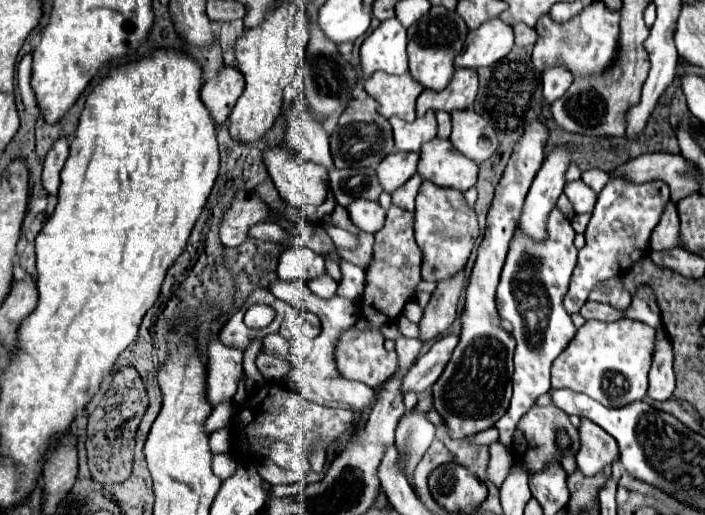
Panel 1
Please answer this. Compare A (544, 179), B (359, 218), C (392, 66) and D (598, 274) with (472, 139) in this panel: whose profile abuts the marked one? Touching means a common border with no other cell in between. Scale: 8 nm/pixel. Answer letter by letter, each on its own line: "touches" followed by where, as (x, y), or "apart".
A: apart
B: apart
C: apart
D: apart

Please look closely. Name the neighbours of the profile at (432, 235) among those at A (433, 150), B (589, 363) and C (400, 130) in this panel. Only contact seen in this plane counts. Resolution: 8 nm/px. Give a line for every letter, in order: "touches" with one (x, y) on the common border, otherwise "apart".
A: touches (442, 185)
B: apart
C: apart

